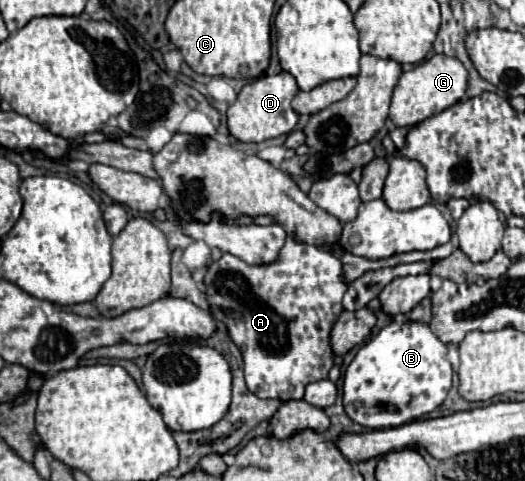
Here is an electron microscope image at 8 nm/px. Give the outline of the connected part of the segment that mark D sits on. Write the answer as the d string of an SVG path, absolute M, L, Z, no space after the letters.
M281 71L277 75L263 75L249 81L239 91L237 101L227 109L229 133L243 143L259 143L291 133L299 121L299 115L291 109L291 99L297 95L297 91L297 81L287 71Z

